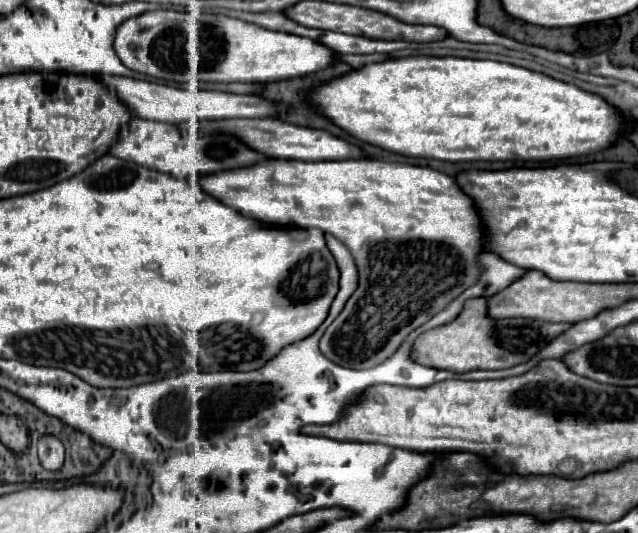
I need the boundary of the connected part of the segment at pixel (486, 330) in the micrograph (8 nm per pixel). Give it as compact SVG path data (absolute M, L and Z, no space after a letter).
M473 298L465 304L465 310L447 326L429 330L415 340L413 358L423 366L435 366L443 370L469 372L469 370L489 370L489 368L513 368L531 360L543 346L553 342L555 336L569 330L571 324L553 324L543 320L509 318L495 320L487 316L487 300Z

